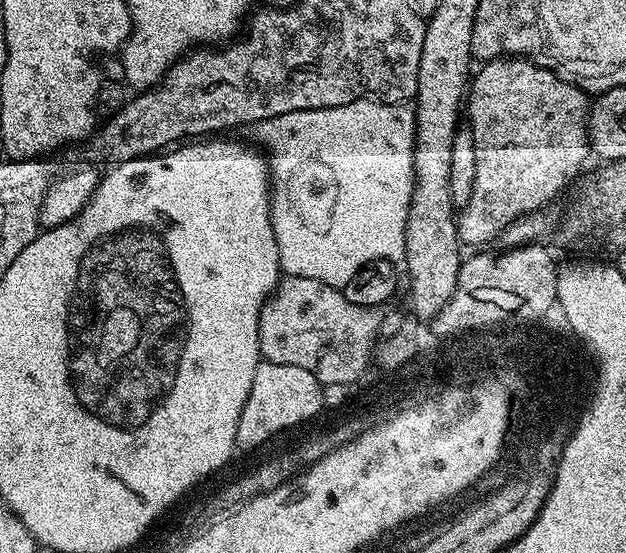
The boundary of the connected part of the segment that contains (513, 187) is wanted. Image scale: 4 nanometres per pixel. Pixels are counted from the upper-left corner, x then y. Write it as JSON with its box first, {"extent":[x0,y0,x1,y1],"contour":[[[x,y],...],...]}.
{"extent":[456,58,590,246],"contour":[[[501,58],[490,60],[479,65],[480,73],[473,75],[470,87],[466,93],[466,120],[470,125],[474,138],[474,153],[477,159],[475,163],[475,177],[473,193],[459,213],[456,222],[456,234],[460,237],[461,245],[480,244],[476,246],[488,246],[491,240],[495,241],[501,232],[506,230],[518,218],[529,216],[531,212],[538,212],[546,208],[546,204],[555,198],[576,175],[584,168],[584,163],[590,160],[590,145],[588,143],[588,110],[590,107],[589,93],[584,92],[578,86],[567,84],[562,78],[555,76],[550,70],[538,66],[532,60],[523,58]]]}

